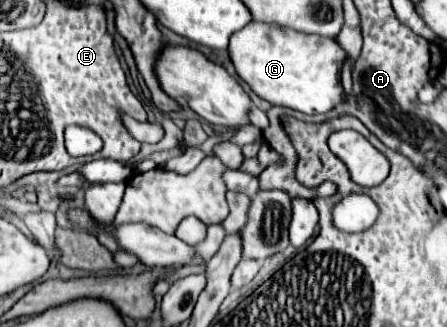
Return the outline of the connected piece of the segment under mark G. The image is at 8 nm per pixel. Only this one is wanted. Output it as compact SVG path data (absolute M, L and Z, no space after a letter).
M252 20L230 38L228 50L236 74L252 92L274 106L286 106L304 114L324 114L344 98L340 72L346 52L332 38Z

